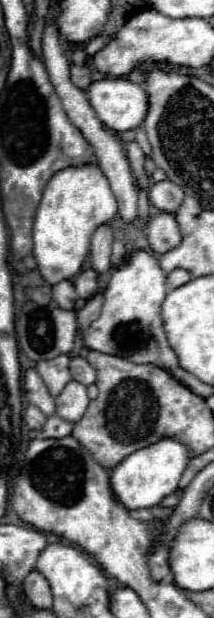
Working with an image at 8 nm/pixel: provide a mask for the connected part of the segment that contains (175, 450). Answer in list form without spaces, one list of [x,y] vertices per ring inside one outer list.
[[[171,437],[157,441],[155,445],[149,445],[145,449],[139,449],[131,455],[127,455],[111,473],[111,489],[121,505],[127,509],[143,509],[143,507],[155,507],[173,493],[179,485],[181,473],[189,463],[187,447]]]

